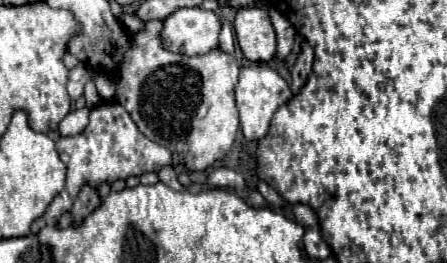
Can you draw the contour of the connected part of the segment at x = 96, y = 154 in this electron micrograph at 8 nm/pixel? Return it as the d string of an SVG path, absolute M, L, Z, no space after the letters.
M107 100L95 106L89 116L89 126L81 134L61 136L57 140L57 152L63 164L67 166L67 182L75 178L73 190L67 186L61 190L61 194L53 198L45 214L31 224L31 234L37 234L45 224L57 224L61 214L71 210L73 200L83 182L89 182L91 186L99 186L101 182L113 184L119 178L125 180L129 176L141 176L145 172L159 172L163 166L171 164L171 152L165 146L143 136L139 128L133 124L131 116L125 112L125 108L115 100Z

